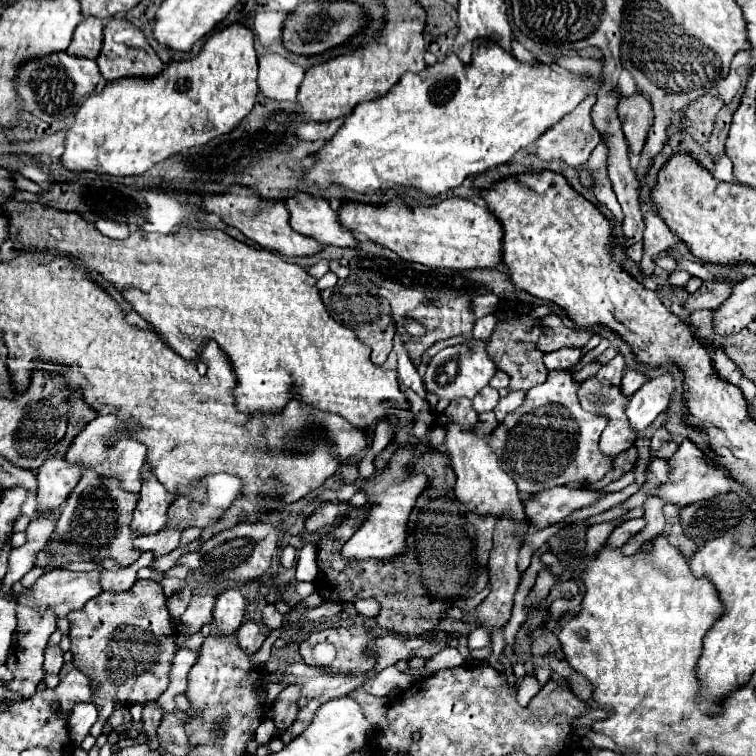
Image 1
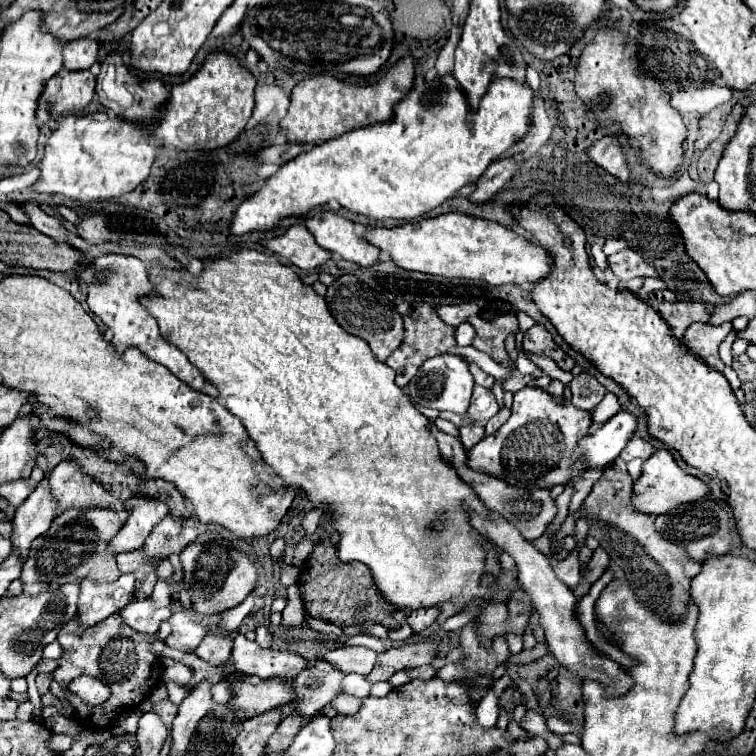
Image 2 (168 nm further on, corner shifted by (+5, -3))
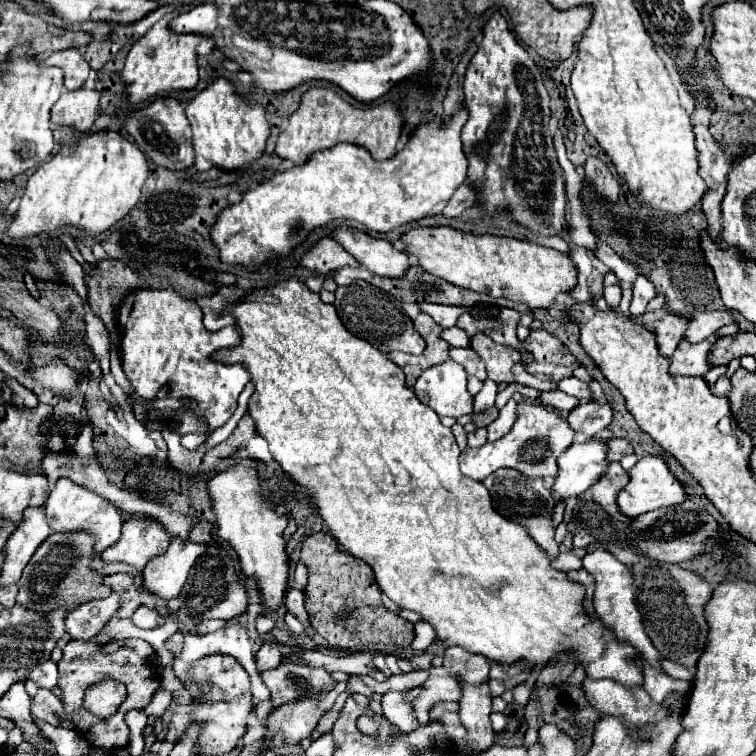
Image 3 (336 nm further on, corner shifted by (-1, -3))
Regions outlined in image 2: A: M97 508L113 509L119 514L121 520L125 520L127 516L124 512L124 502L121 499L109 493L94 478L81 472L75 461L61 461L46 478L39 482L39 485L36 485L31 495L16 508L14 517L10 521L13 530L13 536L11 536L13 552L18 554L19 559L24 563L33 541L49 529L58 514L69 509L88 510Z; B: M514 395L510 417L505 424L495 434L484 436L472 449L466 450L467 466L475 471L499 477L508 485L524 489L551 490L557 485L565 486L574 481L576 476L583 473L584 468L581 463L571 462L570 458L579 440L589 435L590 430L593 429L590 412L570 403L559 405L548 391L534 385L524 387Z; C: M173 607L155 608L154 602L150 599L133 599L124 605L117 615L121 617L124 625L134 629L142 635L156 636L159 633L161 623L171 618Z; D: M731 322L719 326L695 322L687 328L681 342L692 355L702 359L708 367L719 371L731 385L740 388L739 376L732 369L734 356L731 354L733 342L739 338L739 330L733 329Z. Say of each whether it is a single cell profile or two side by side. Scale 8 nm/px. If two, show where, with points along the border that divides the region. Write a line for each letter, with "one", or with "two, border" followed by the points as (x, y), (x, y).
A: two, border (48, 477), (50, 494), (57, 503), (55, 509), (57, 514)
B: one
C: one
D: two, border (733, 329), (723, 339), (717, 349), (720, 360), (725, 365), (730, 366)

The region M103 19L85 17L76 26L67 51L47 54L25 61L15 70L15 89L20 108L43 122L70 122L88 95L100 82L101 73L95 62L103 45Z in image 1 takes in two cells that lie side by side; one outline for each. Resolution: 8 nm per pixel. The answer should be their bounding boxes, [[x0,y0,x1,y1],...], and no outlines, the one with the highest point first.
[[67,17,103,60],[15,51,101,122]]

